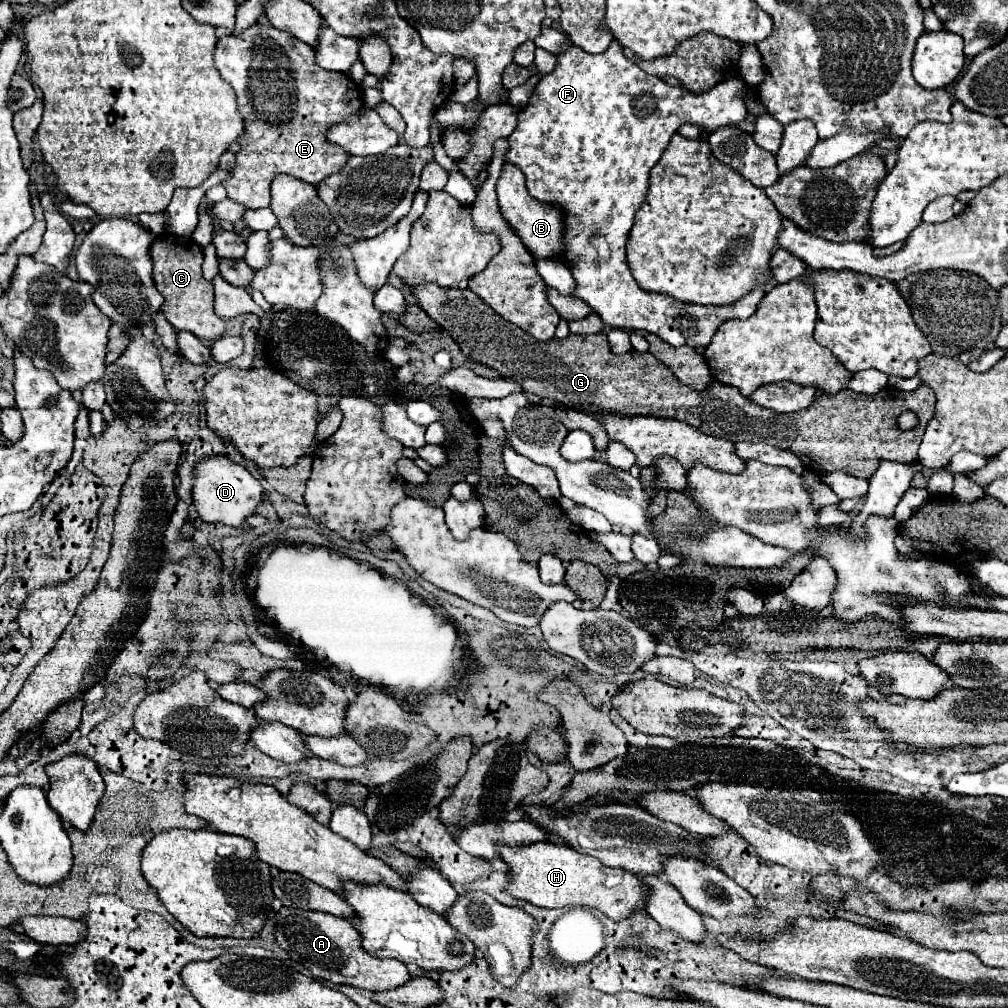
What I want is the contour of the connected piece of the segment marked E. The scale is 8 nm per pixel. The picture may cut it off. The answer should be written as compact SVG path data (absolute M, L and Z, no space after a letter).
M258 21L254 23L252 27L248 27L246 31L242 33L230 33L226 37L220 37L218 43L216 43L216 51L214 51L214 65L216 69L220 71L220 75L234 87L236 91L236 97L238 97L238 109L244 117L244 133L240 135L238 143L240 143L240 151L236 153L236 163L234 167L230 169L230 177L222 183L228 191L228 199L248 207L248 209L258 209L258 207L268 207L270 205L270 181L280 175L280 173L286 173L286 175L292 175L304 183L310 183L310 185L318 185L318 181L326 179L328 175L332 173L338 173L342 169L342 165L346 165L348 161L348 153L342 153L342 149L338 149L336 145L330 145L326 141L326 131L334 125L334 123L340 123L344 121L344 117L348 117L350 113L360 113L364 101L362 101L362 93L360 93L360 87L346 75L346 73L334 73L334 71L326 71L326 69L318 69L318 65L314 65L314 49L302 41L298 41L296 37L284 33L284 31L278 31L276 27L272 27L268 21Z

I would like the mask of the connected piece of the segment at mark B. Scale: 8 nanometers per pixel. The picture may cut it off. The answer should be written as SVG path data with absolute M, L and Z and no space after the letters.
M504 163L498 185L498 205L502 217L512 225L516 235L522 239L526 249L532 253L536 259L560 259L562 257L562 235L564 235L564 213L562 209L550 205L550 203L540 203L534 197L530 197L526 183L524 183L524 173L516 165Z

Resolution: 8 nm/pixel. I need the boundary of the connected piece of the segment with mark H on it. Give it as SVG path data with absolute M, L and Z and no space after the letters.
M538 841L522 847L502 847L498 845L500 859L508 865L508 885L506 893L530 901L536 907L574 907L574 905L586 905L600 909L610 919L624 919L632 911L642 909L642 901L646 897L646 887L642 881L624 871L624 869L612 869L600 865L600 861L586 857L582 853L576 853L574 849L566 847L564 843L554 841Z

